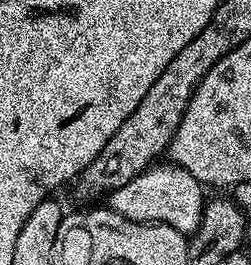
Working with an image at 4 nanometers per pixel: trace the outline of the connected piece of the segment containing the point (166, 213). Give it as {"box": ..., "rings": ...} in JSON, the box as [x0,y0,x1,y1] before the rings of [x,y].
{"box":[106,162,206,237],"rings":[[[157,162],[146,168],[134,181],[126,181],[120,189],[107,192],[106,205],[114,213],[139,223],[161,223],[178,229],[178,233],[191,237],[202,221],[206,204],[205,188],[186,169],[176,166],[175,162]]]}

